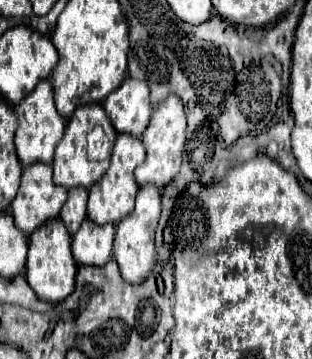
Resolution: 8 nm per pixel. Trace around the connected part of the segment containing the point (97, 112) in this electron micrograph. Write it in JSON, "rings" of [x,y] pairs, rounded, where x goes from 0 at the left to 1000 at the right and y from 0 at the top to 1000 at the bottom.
{"rings":[[[269,290],[263,301],[244,301],[244,312],[231,318],[231,329],[218,334],[218,351],[212,351],[212,368],[199,379],[199,390],[186,396],[186,412],[179,412],[179,429],[173,429],[173,451],[167,451],[167,468],[173,468],[173,507],[186,518],[205,518],[205,524],[237,524],[237,518],[269,518],[269,524],[288,524],[308,501],[321,501],[321,490],[340,479],[353,446],[340,440],[333,451],[288,451],[276,440],[276,373],[308,351],[321,345],[340,368],[340,379],[353,390],[372,384],[372,362],[365,351],[353,345],[340,312],[327,295],[308,295],[308,290]]]}

